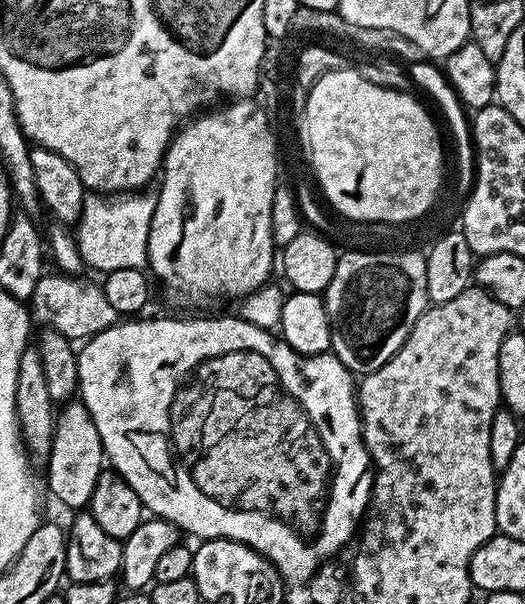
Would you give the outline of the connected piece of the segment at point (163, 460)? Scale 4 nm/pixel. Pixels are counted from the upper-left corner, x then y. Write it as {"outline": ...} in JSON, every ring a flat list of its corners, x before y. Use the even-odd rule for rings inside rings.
{"outline":[[212,315,209,319,132,317,98,332,79,348,76,356,80,382,78,399,86,405,90,417,94,417,94,425,98,429,98,437,102,437,104,454,111,470,117,471,128,482,130,489,138,493,145,508,155,518,172,523,185,536,197,535,197,540,200,541,238,541,263,555,284,578,285,584,304,585,311,575,316,574,317,567,339,556,336,554,339,553,340,547,346,546,348,542,351,544,357,538,358,528,372,499,374,464,368,456,364,434,360,428,358,383,353,372,349,371,346,365,342,365,337,355,299,355,271,330,250,325,246,320,232,315]]}

